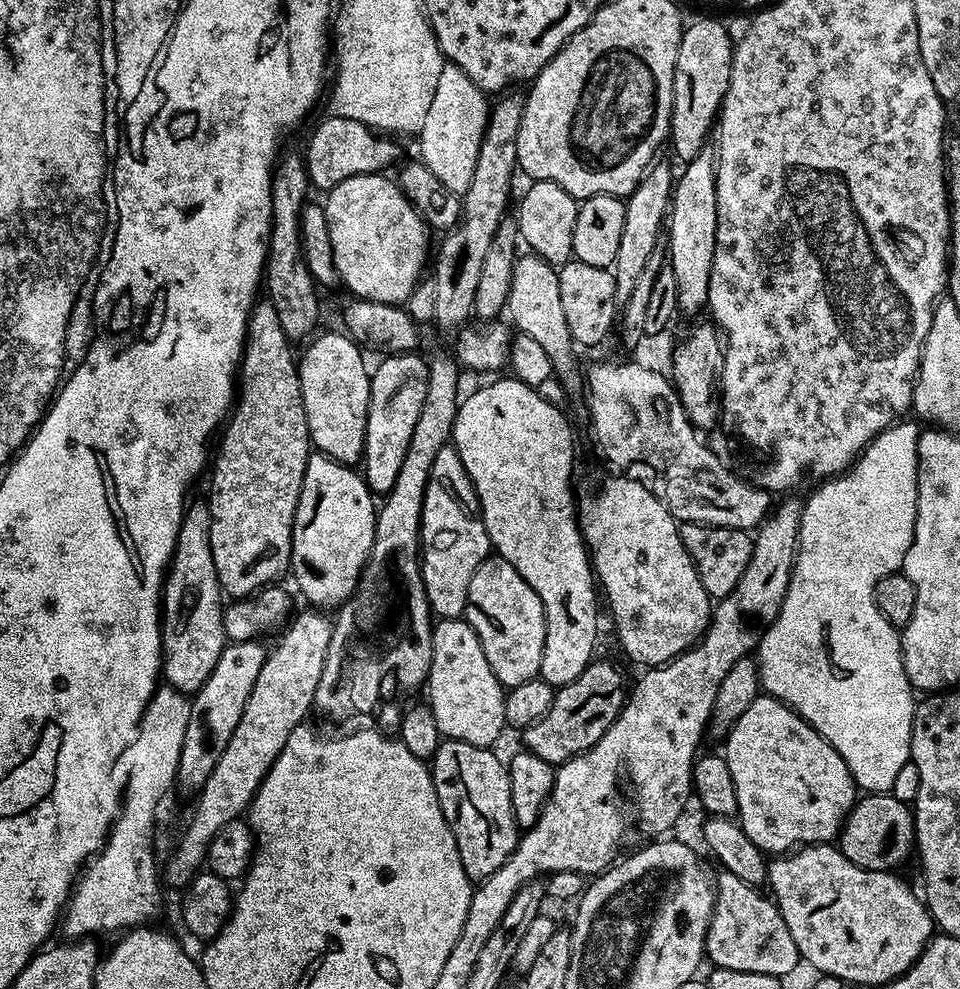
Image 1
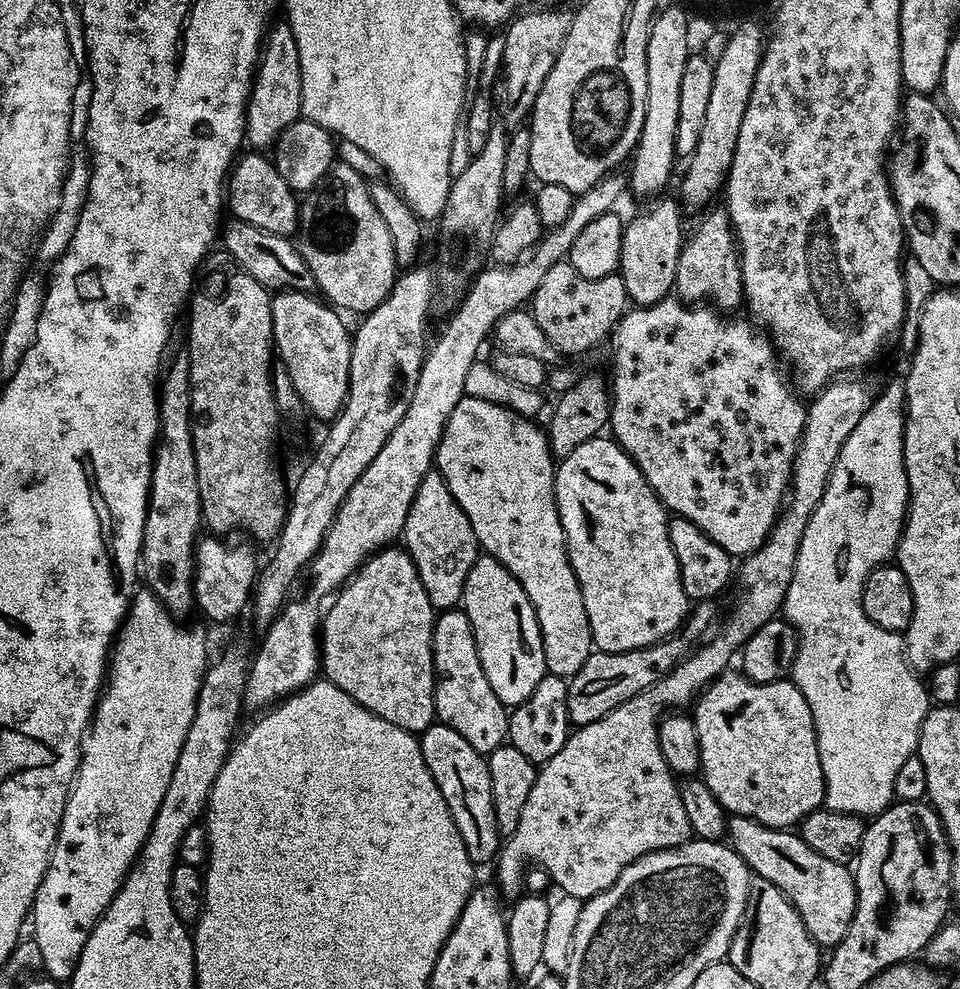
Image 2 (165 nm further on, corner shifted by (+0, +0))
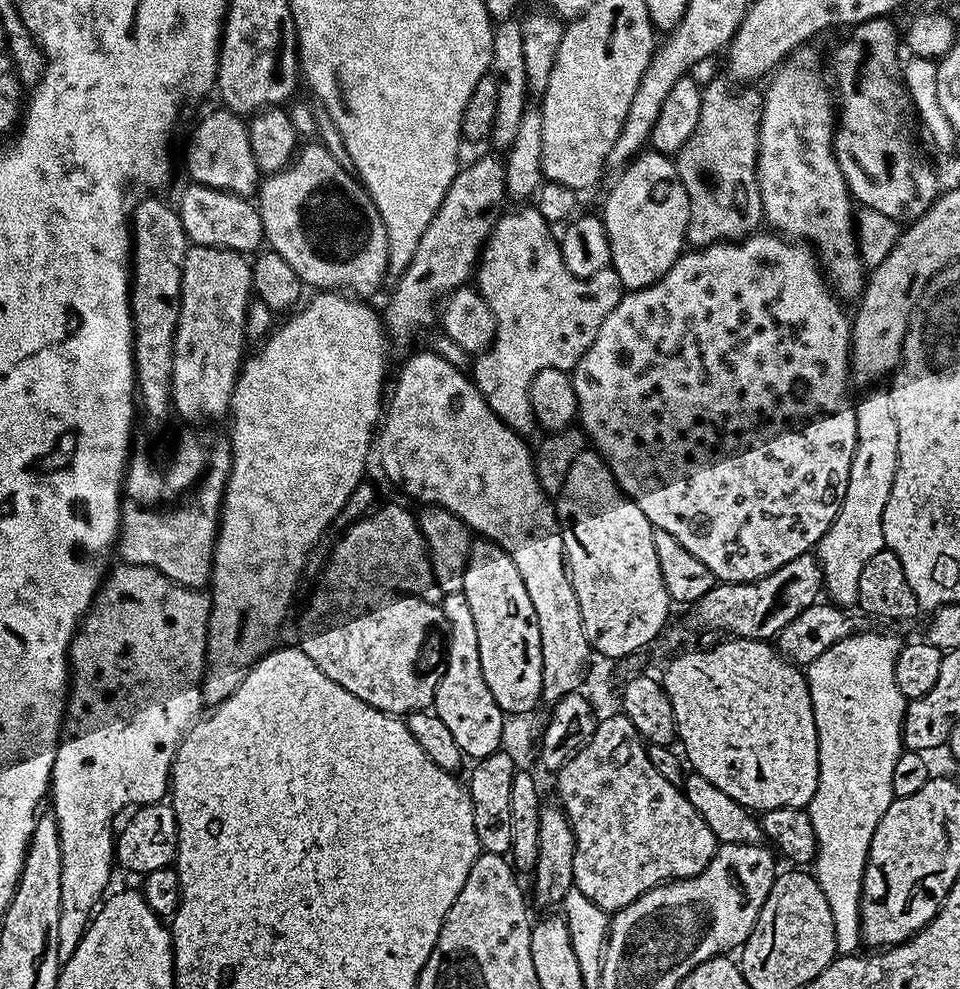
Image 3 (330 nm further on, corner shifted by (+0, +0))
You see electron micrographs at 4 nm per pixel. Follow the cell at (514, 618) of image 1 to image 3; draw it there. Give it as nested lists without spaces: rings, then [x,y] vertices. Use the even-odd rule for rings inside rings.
[[[480,538],[471,545],[468,565],[465,568],[463,594],[470,602],[470,614],[474,614],[474,627],[478,630],[478,654],[482,658],[482,678],[494,694],[494,702],[504,713],[522,714],[532,712],[535,704],[541,703],[542,690],[542,638],[538,630],[538,614],[534,614],[534,602],[526,594],[522,574],[510,558],[510,554],[499,543]]]

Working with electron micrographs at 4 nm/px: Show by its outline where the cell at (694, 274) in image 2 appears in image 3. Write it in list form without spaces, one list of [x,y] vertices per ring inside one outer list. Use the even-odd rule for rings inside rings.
[[[715,78],[703,85],[698,126],[694,126],[694,134],[690,134],[688,141],[674,156],[680,181],[682,186],[686,186],[690,202],[686,240],[696,248],[735,242],[753,235],[764,220],[760,184],[756,181],[764,97],[759,91],[755,92],[752,86],[741,87],[744,89],[736,92],[737,85],[724,80]]]

